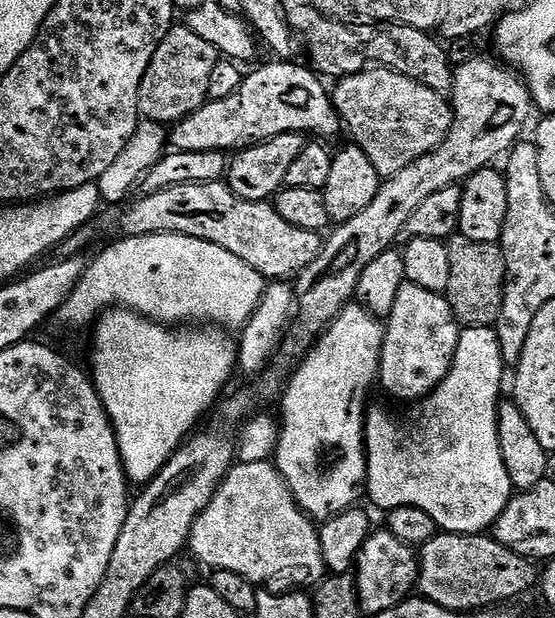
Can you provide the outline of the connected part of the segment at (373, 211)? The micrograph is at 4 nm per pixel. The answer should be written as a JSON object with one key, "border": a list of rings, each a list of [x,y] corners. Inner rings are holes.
{"border":[[[474,57],[455,68],[451,92],[453,124],[445,140],[419,161],[407,165],[407,169],[399,169],[399,173],[384,180],[379,193],[375,193],[375,201],[371,201],[359,217],[334,226],[333,236],[322,242],[315,261],[296,276],[295,314],[279,348],[283,358],[300,361],[308,355],[322,331],[344,307],[354,302],[359,273],[363,273],[379,253],[390,250],[397,238],[402,238],[407,217],[411,217],[431,193],[464,184],[477,171],[496,164],[496,159],[500,160],[522,138],[521,130],[529,119],[529,111],[534,110],[529,87],[516,70],[493,59]]]}

